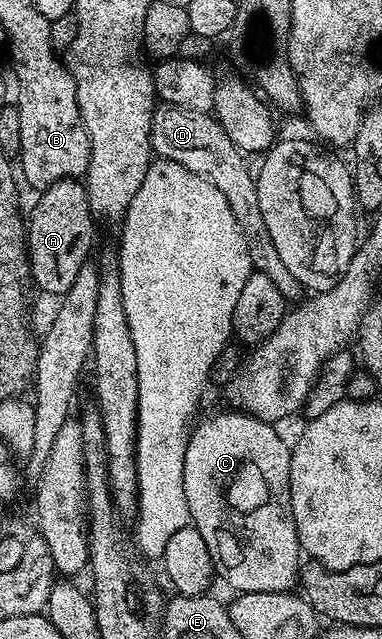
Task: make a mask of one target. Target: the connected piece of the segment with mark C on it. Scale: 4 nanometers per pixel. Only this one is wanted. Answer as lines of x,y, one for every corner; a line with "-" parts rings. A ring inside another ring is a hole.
244,410
237,412
217,412
209,416
201,425
194,427
189,433
189,445
183,458
183,490
187,494
187,506
192,527
202,534
213,559
213,567
218,577
225,579
231,587
241,592
287,592
298,583
299,561
302,559
301,543
297,537
297,527
293,521
291,510
291,494
289,493
289,463
291,462
291,448
276,432
274,425
268,420
261,420
251,416

